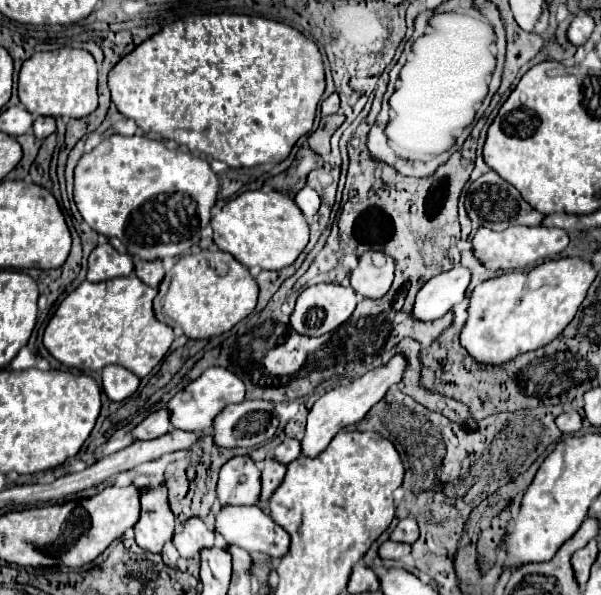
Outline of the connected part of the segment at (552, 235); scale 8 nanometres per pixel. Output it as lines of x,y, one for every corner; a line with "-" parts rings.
513,226
513,228
507,228
503,232
493,232
493,230
483,228
473,238
473,252
485,268
491,268
491,270
499,270
499,268
519,270
519,268
525,268
529,264
535,264
541,258
563,252
567,248
567,244
569,244
569,234
561,228

